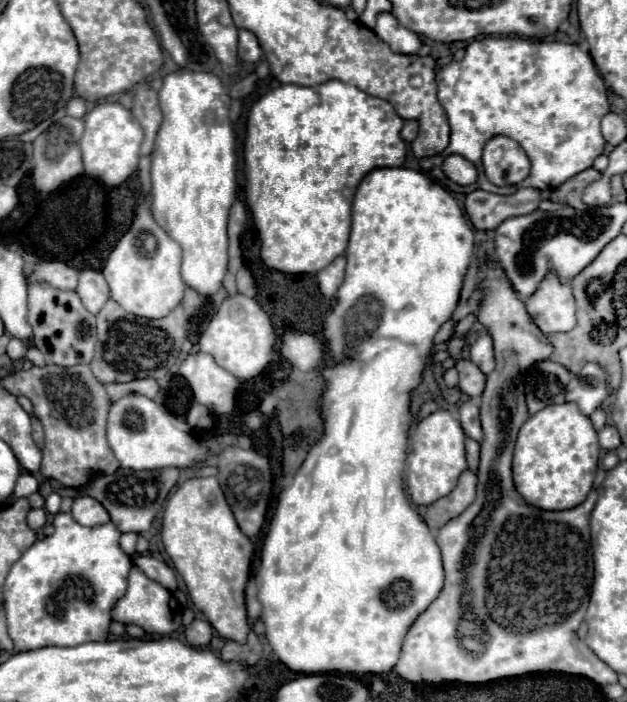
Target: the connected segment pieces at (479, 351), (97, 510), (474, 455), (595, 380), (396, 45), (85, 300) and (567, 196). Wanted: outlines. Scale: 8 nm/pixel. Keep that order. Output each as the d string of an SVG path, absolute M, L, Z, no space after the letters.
M480 336L472 348L470 348L470 360L484 372L490 374L494 370L494 350L492 350L492 340L490 336Z
M92 496L74 498L72 516L82 526L104 524L104 512L106 512L106 508L102 508L102 504L98 504L98 500L94 500Z
M466 438L466 460L468 460L468 468L472 472L478 470L478 458L480 458L480 444L476 440Z
M586 364L566 386L566 402L576 402L584 416L590 416L608 396L606 374L600 364Z
M380 12L376 16L374 32L398 54L418 54L420 50L418 34L402 26L390 12Z
M82 270L80 272L80 280L78 280L78 288L76 288L82 304L86 306L88 312L92 314L98 314L100 308L106 304L106 300L110 298L110 292L108 292L108 284L102 276L102 272L98 270Z
M594 168L582 170L580 174L576 174L568 182L564 182L556 190L552 190L550 200L554 200L554 202L566 202L572 208L582 210L582 208L586 208L586 204L582 204L582 192L584 192L586 184L592 184L594 180L598 180L598 176L602 176L602 174L598 170L594 170Z

